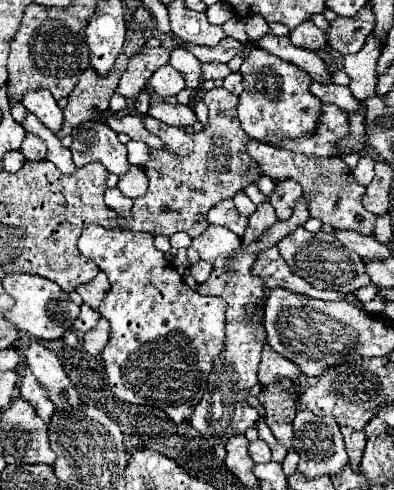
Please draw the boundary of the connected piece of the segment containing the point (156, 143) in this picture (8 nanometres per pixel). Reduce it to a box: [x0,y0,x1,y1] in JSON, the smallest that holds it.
[102,109,164,147]

